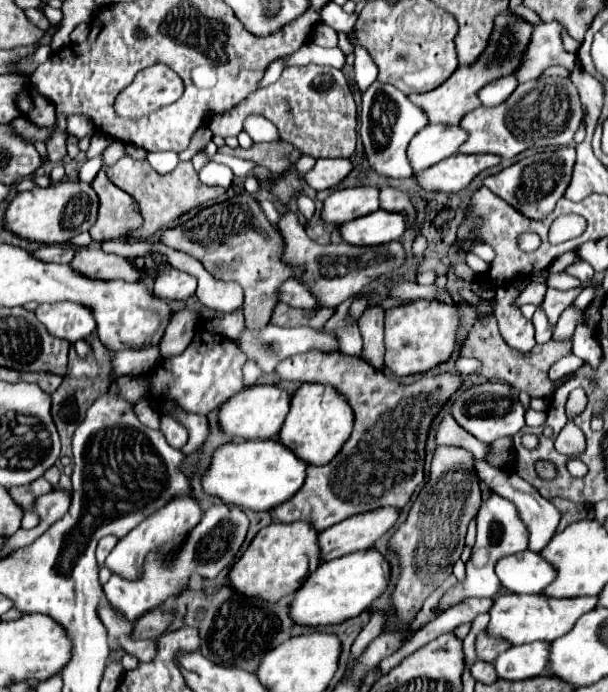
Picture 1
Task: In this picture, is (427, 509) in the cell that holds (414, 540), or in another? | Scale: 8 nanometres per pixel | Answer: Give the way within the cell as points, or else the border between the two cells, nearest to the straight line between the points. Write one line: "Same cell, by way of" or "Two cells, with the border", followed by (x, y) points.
Same cell, by way of (424, 528)

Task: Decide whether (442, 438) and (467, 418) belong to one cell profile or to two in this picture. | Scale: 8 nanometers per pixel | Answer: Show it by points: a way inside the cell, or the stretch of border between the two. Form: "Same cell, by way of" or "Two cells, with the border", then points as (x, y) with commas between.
Two cells, with the border (452, 414), (455, 421), (463, 429), (470, 431), (471, 435), (474, 435), (483, 443), (492, 444)

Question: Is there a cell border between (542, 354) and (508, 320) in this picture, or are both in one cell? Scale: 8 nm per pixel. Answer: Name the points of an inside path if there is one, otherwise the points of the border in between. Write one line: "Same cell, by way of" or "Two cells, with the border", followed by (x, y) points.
Two cells, with the border (494, 314), (497, 318), (501, 335), (509, 347), (517, 351), (531, 352), (531, 349), (534, 349), (536, 344)

